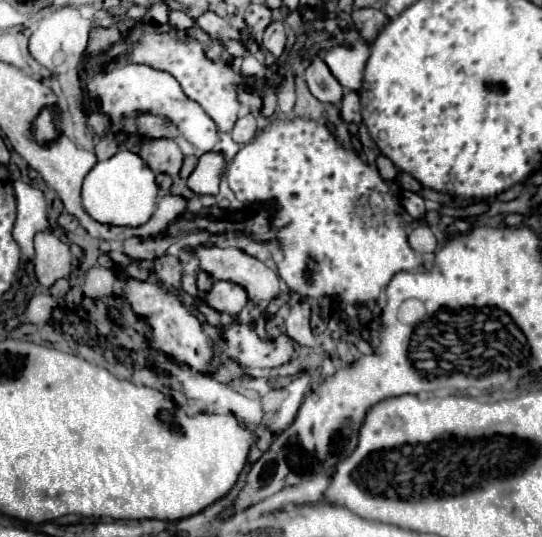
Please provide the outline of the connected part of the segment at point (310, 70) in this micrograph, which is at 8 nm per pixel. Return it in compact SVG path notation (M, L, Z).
M312 61L306 67L306 81L318 101L332 105L338 105L342 101L342 85L336 81L324 61Z

